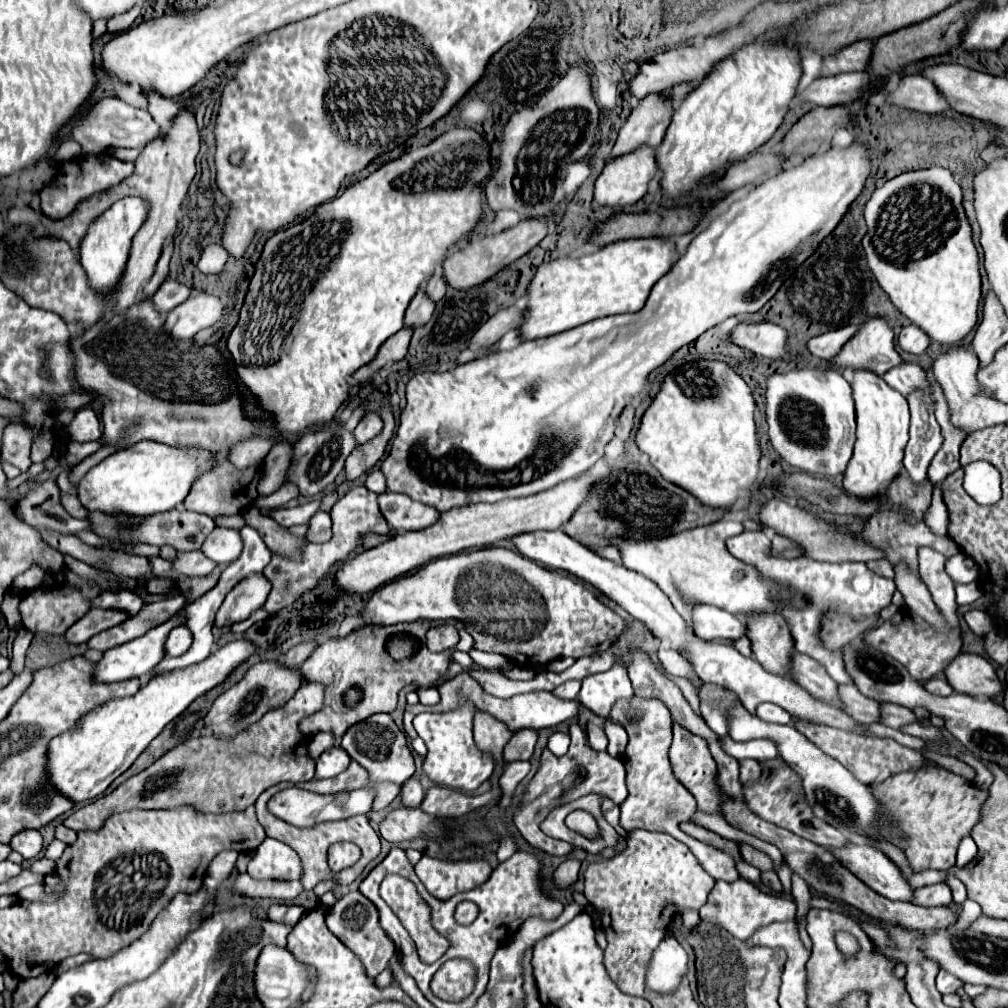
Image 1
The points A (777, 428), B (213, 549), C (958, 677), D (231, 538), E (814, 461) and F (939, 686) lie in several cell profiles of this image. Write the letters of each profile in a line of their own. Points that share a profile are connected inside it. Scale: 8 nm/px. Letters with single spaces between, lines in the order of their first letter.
A E
B D
C
F

